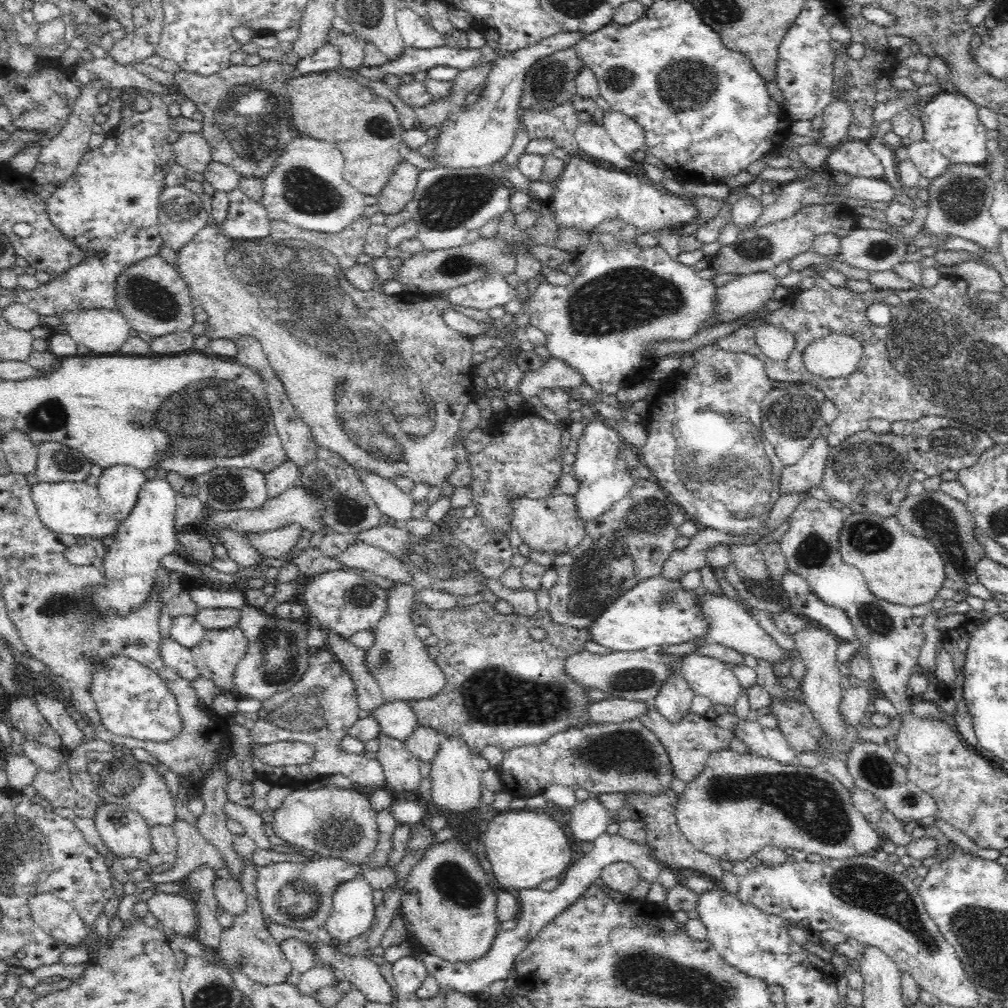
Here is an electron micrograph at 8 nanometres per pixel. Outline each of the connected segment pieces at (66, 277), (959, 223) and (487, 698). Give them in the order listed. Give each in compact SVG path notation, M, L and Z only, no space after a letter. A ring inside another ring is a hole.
M164 84L166 89L170 89L170 94L166 94L166 96L159 96L159 94L153 94L152 92L147 92L147 90L141 90L140 88L134 87L123 87L122 90L135 90L138 91L138 95L144 97L148 102L148 107L144 110L137 111L135 108L128 108L126 105L127 101L134 101L134 97L128 97L126 93L120 94L120 104L122 104L122 119L120 120L119 124L115 127L113 131L107 134L106 141L100 146L100 148L95 150L89 150L84 154L82 161L79 162L74 174L71 177L68 177L66 182L63 182L61 185L58 186L56 191L52 194L48 194L46 196L46 213L48 213L48 219L50 219L50 223L54 224L56 228L68 239L70 239L74 246L82 249L83 254L85 257L83 261L80 261L77 265L74 265L72 268L69 268L65 273L58 274L57 277L51 278L48 283L39 284L34 290L26 290L20 286L17 286L14 289L16 292L16 296L13 298L13 302L17 302L20 304L25 304L30 307L30 309L34 310L34 312L46 316L57 316L58 313L60 315L64 311L71 311L74 309L116 309L117 310L117 294L115 291L116 288L116 281L117 276L122 272L125 271L128 265L135 265L138 261L144 260L149 256L158 255L160 246L163 244L163 238L160 236L159 233L159 194L162 192L164 187L164 177L168 172L170 172L170 168L177 163L176 156L173 153L172 144L168 143L167 136L169 136L171 129L170 129L170 122L171 117L168 114L168 106L172 104L177 104L179 99L182 99L185 96L183 89L180 86L174 84Z
M950 162L940 176L930 180L930 208L924 222L924 231L962 237L988 249L988 252L998 252L1003 229L996 225L990 213L994 189L995 182L990 177L987 165Z
M482 601L478 604L472 604L472 606L464 606L459 608L460 614L446 614L446 610L432 610L426 604L417 603L413 606L413 613L411 614L411 620L414 625L425 625L430 628L434 638L438 638L438 656L435 658L435 663L442 669L442 672L446 677L446 686L442 688L442 692L438 696L426 700L410 700L407 704L412 708L412 711L416 713L418 722L422 726L436 729L443 736L458 735L462 741L466 741L468 747L470 747L470 754L480 754L485 746L496 746L504 752L517 746L539 745L546 742L547 738L553 737L557 732L562 732L570 727L581 727L592 723L587 719L585 710L589 702L586 692L590 689L575 682L573 678L570 678L565 671L565 660L574 653L582 652L585 648L586 642L592 640L590 630L588 629L572 629L566 626L561 626L552 621L551 615L547 610L540 610L535 616L522 617L516 612L508 614L499 614L495 611L495 608L488 602ZM530 628L541 628L546 631L546 638L542 642L536 642L530 637Z

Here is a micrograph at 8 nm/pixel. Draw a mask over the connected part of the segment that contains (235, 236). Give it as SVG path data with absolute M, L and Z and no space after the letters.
M238 187L227 192L230 208L224 220L224 234L232 240L247 241L266 238L270 234L270 222L266 208L253 202Z

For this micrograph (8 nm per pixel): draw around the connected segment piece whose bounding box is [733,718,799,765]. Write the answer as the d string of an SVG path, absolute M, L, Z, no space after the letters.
M753 718L739 720L733 733L734 737L745 743L748 748L747 752L770 757L783 765L798 763L796 755L799 752L788 744L778 728L763 727Z

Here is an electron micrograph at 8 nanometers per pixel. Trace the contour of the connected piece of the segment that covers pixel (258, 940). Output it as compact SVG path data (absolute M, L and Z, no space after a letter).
M246 834L233 835L232 847L244 859L244 870L240 876L240 883L248 896L247 904L245 912L235 917L230 927L222 929L216 955L221 960L221 964L226 964L227 968L246 974L248 978L260 984L286 983L286 976L293 971L292 963L285 957L281 946L274 941L268 927L266 928L264 925L264 917L261 916L261 906L257 897L255 880L258 866L251 862L251 858L258 847L254 840Z

